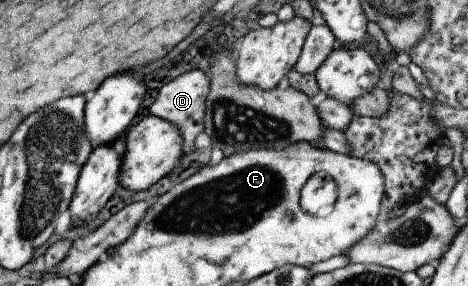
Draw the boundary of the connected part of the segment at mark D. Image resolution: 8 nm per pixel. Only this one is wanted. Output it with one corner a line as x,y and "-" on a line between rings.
201,70
183,73
161,86
149,106
149,115
160,117
179,128
182,137
182,155
195,150
193,140
204,131
204,103
208,92
208,80

